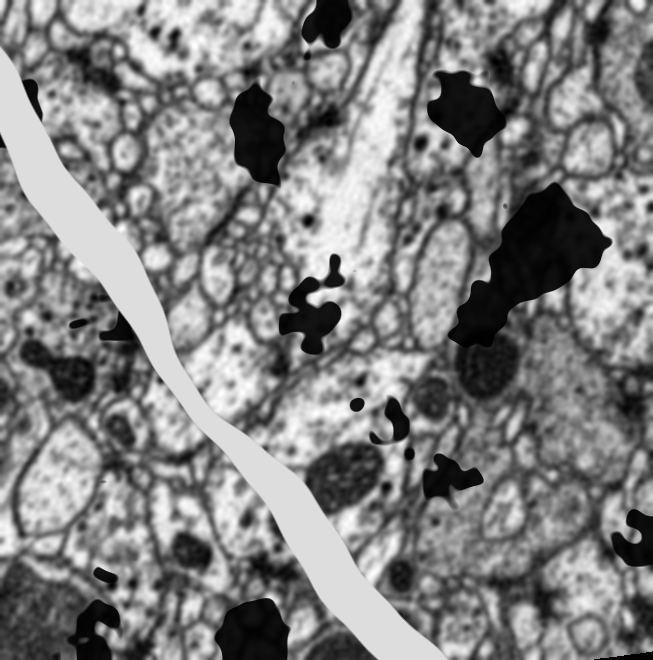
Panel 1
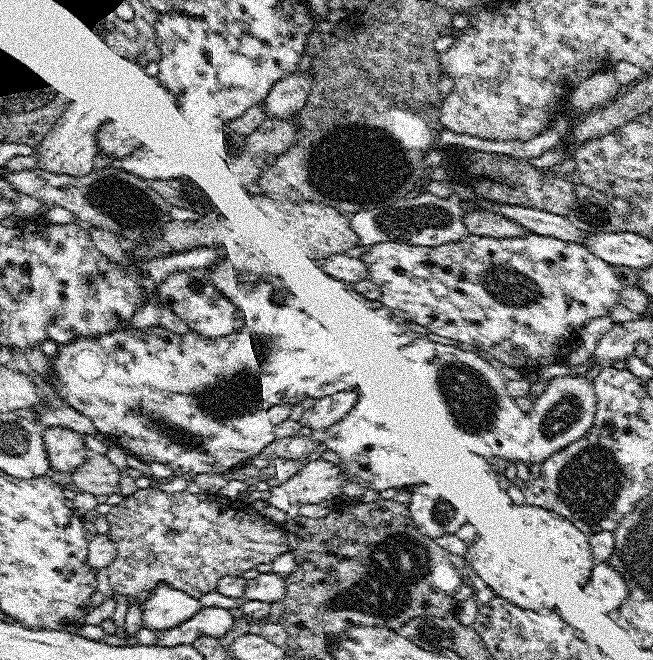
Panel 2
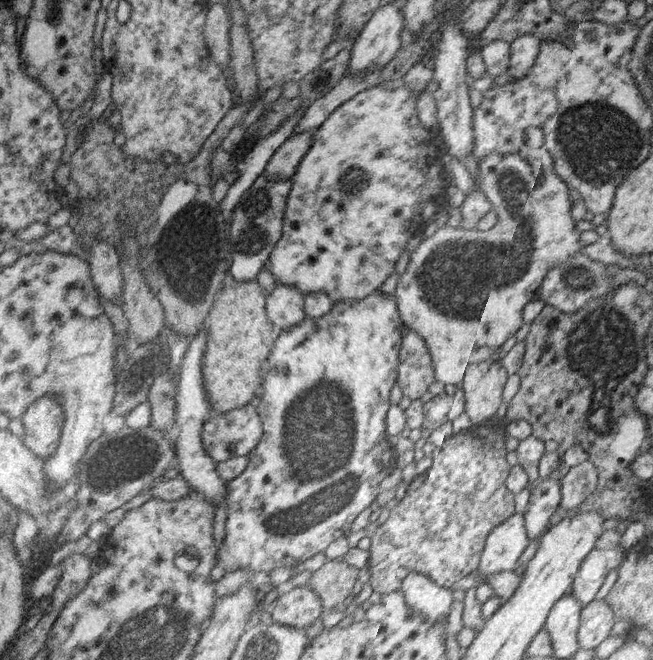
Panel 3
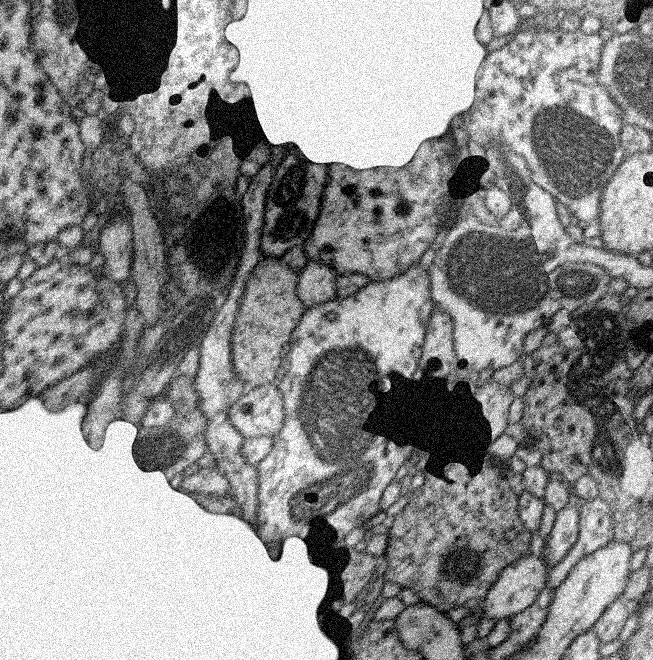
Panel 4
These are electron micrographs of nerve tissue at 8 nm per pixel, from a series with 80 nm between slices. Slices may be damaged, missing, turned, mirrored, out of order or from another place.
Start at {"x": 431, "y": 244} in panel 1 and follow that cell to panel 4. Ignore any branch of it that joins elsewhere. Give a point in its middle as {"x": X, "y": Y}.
{"x": 271, "y": 305}

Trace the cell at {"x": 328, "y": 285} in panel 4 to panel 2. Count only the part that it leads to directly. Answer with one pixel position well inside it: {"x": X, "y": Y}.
{"x": 344, "y": 270}

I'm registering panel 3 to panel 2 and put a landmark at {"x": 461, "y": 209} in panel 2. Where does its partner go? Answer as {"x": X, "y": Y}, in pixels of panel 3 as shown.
{"x": 256, "y": 185}

